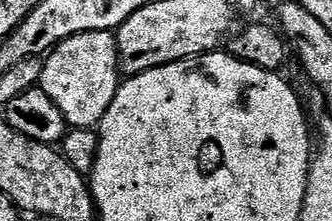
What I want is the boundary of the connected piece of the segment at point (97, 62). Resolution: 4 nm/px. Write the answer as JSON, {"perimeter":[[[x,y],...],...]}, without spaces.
{"perimeter":[[[108,30],[76,34],[63,40],[54,50],[49,51],[44,59],[44,64],[39,89],[47,92],[47,96],[51,96],[51,100],[55,100],[59,112],[63,112],[66,123],[73,128],[96,127],[107,112],[107,108],[111,108],[111,100],[115,100],[117,87],[123,81],[121,62],[117,59],[116,37]]]}

